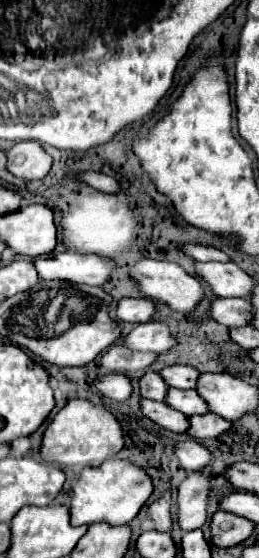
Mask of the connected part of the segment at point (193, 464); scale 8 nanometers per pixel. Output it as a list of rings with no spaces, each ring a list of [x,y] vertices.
[[[195,440],[177,442],[173,452],[175,452],[181,468],[185,468],[185,470],[201,470],[211,460],[209,450],[205,446],[201,446],[199,442],[195,442]]]

